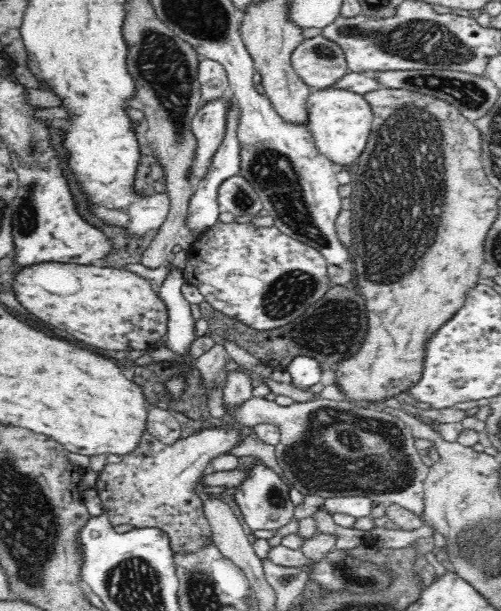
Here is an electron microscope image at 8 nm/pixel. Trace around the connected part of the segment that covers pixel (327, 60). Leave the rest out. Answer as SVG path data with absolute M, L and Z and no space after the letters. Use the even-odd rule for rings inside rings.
M322 34L303 40L293 50L291 64L312 90L334 86L349 72L343 49Z

